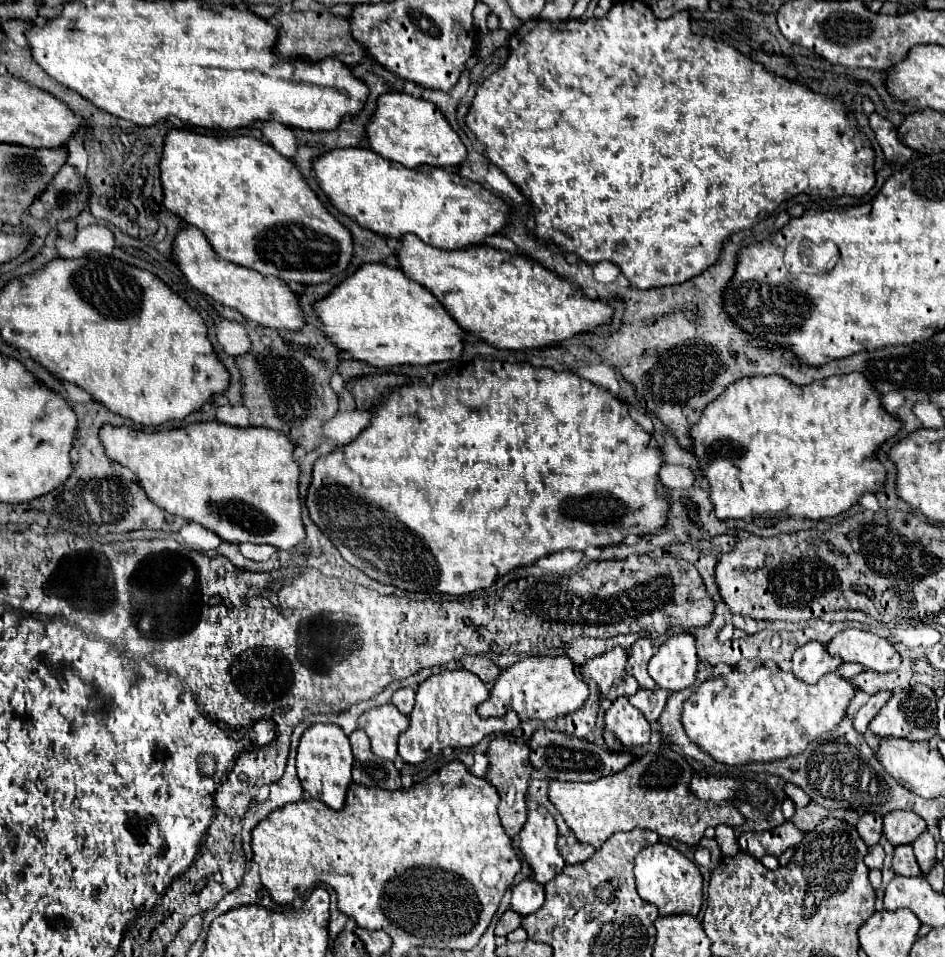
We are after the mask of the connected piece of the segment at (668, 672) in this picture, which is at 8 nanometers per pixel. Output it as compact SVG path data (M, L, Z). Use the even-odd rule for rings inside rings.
M678 634L668 638L650 658L648 672L658 688L678 692L696 682L696 638L692 634Z

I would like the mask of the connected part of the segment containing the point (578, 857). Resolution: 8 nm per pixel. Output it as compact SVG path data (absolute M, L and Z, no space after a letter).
M576 842L572 846L566 844L564 848L560 848L560 854L562 854L562 858L564 858L566 864L580 864L580 862L588 860L594 854L594 848L590 844Z

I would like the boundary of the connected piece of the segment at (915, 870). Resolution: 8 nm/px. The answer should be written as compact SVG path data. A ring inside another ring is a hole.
M904 844L904 846L896 848L894 858L892 858L892 866L894 866L894 872L900 874L900 876L920 876L922 874L910 844Z

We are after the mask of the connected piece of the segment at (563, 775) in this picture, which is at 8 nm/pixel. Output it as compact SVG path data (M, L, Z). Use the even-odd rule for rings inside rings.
M538 728L532 734L528 748L530 748L530 762L536 770L544 772L550 780L564 780L564 782L594 782L602 776L620 772L636 758L632 752L610 752L588 740L548 728Z

